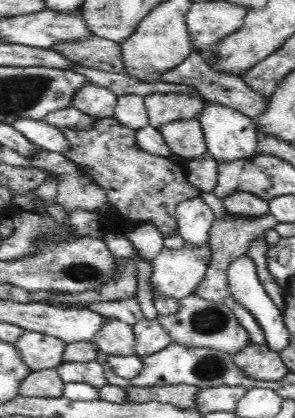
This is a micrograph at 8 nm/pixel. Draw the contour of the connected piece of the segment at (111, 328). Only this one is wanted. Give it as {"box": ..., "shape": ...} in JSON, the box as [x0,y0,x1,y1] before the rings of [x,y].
{"box":[92,318,136,357],"shape":[[[106,318],[106,325],[102,326],[92,341],[107,357],[136,355],[134,330],[117,318]]]}

